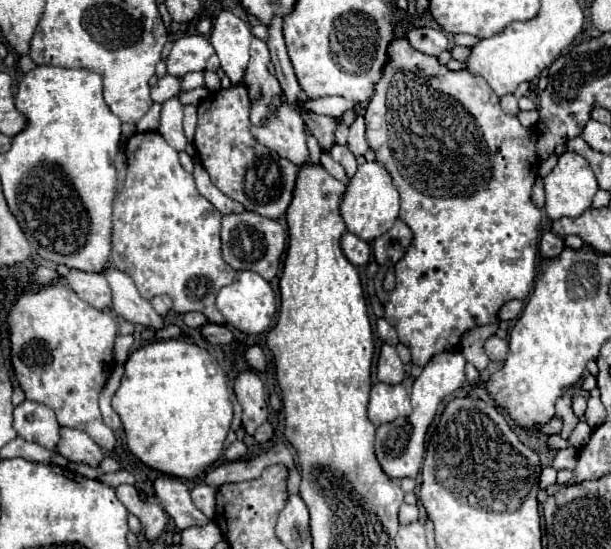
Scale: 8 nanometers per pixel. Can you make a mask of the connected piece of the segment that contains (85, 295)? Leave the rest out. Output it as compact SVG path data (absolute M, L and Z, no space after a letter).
M71 269L71 273L65 277L69 287L77 293L77 297L85 303L89 303L95 309L109 309L111 307L111 287L101 273L83 273L77 269Z

